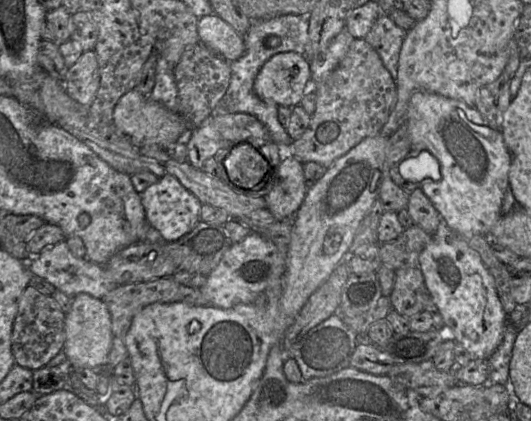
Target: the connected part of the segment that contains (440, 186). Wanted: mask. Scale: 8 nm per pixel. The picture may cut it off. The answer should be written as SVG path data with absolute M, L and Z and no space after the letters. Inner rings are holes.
M424 91L415 92L411 96L405 124L411 144L416 149L415 152L426 150L439 162L440 179L435 181L425 178L420 182L419 187L438 211L441 219L457 235L488 236L502 217L502 201L509 186L511 154L505 145L502 132L497 127L493 127L474 106Z

